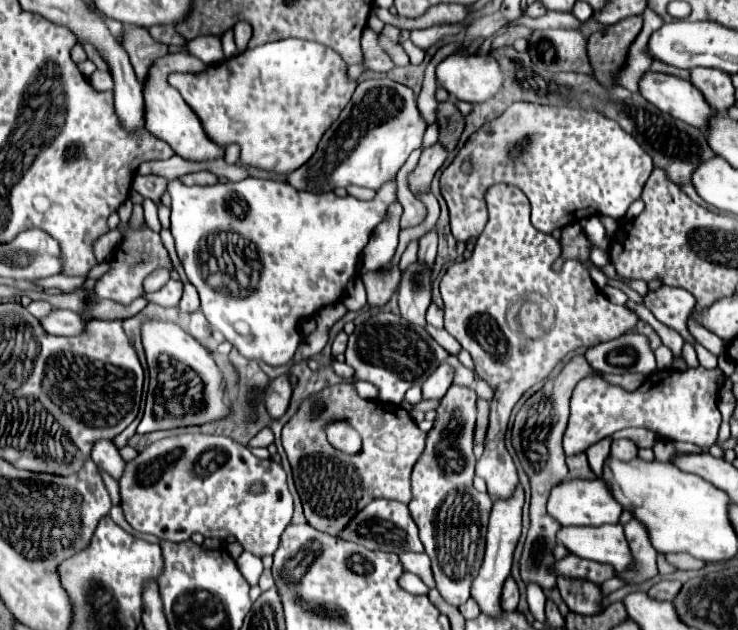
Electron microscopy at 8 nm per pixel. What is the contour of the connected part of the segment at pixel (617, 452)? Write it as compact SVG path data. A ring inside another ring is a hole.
M615 439L611 445L611 455L621 461L631 461L637 457L637 445L631 439Z

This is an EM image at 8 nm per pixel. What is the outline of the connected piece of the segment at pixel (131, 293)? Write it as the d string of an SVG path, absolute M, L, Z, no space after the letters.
M125 225L121 247L117 249L115 257L111 259L111 271L97 281L97 285L93 287L93 293L87 297L87 301L99 297L99 299L113 299L113 301L119 301L119 303L127 305L133 299L143 295L143 285L141 285L143 279L159 267L167 267L167 269L173 267L161 237L157 233L153 233L149 227L145 227L141 231L129 231L129 227Z

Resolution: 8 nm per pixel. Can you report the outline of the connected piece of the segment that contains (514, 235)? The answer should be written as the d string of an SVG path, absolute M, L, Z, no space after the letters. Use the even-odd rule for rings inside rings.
M491 187L487 191L487 207L489 223L477 239L473 255L447 269L441 279L441 297L445 301L445 329L471 353L475 373L495 391L485 435L485 453L477 461L475 473L487 481L487 491L493 499L509 499L519 483L517 469L505 447L505 431L513 405L523 391L547 379L563 355L631 331L637 317L627 307L611 303L579 261L565 259L559 275L551 271L553 261L561 255L561 243L531 225L529 199L517 187ZM529 293L541 293L555 307L555 323L539 339L527 339L511 331L505 319L507 307Z

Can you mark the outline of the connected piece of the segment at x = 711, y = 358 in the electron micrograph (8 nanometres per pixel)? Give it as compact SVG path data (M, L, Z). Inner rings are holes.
M695 341L695 351L697 351L697 359L699 359L699 363L703 367L707 367L707 369L717 367L717 357L711 351L707 351L705 347L701 347L697 341Z

